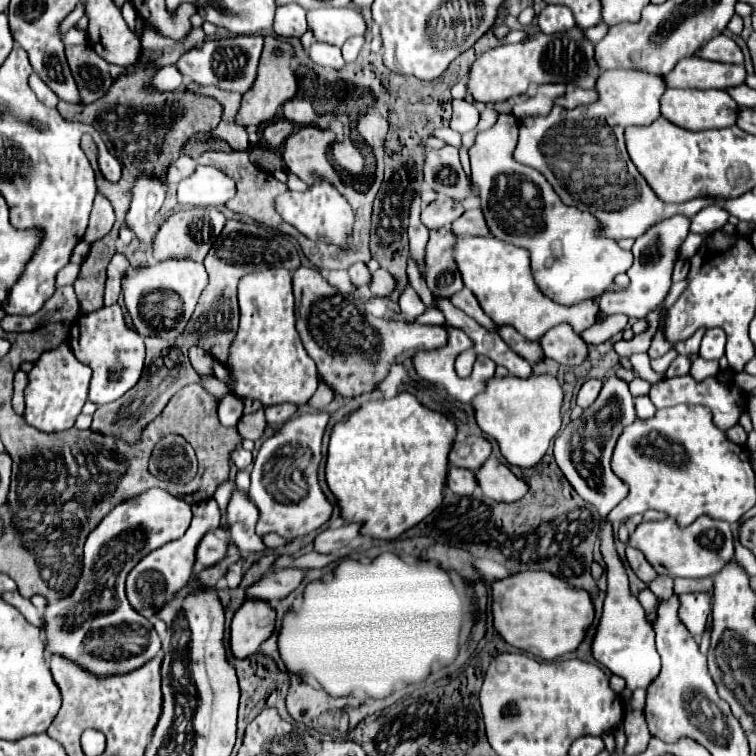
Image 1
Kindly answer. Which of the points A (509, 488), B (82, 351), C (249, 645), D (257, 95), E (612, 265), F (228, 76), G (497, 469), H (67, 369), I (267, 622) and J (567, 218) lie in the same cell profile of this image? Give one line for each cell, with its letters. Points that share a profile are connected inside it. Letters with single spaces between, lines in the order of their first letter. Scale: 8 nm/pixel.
A G
B
C I
D
E J
F
H

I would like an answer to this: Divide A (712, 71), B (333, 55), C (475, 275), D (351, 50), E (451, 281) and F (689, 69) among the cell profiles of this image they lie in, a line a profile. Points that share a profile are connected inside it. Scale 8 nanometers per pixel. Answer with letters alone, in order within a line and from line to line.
A F
B
C
D
E

